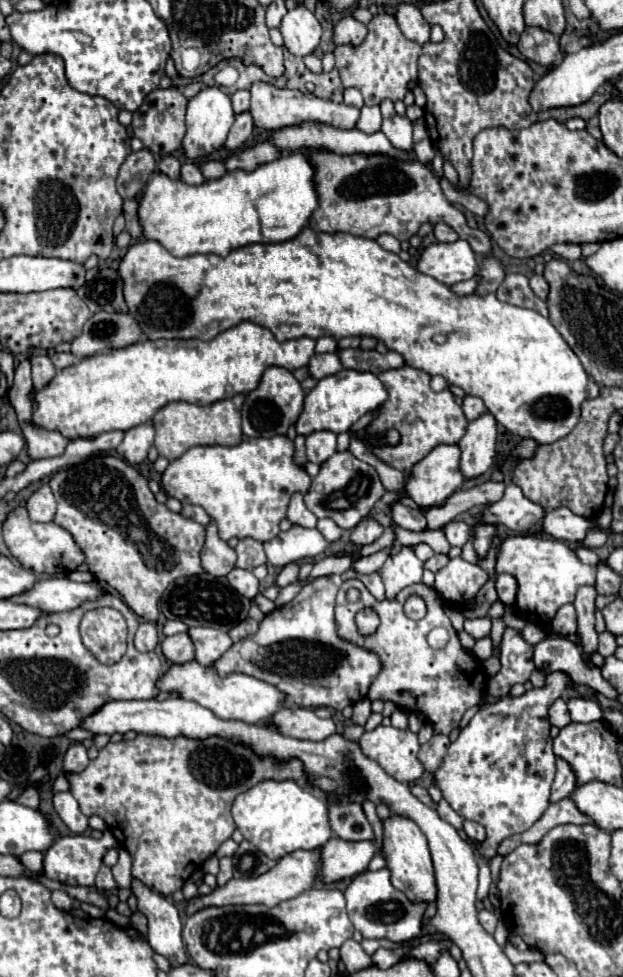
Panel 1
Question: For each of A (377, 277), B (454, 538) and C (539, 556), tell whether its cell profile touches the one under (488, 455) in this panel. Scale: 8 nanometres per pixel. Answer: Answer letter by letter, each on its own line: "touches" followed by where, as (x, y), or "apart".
A: touches (493, 416)
B: apart
C: apart

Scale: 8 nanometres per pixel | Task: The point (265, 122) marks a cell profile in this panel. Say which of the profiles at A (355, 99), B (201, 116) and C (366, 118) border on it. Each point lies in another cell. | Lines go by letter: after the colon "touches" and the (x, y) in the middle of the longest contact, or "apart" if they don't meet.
A: touches (351, 105)
B: apart
C: touches (358, 119)

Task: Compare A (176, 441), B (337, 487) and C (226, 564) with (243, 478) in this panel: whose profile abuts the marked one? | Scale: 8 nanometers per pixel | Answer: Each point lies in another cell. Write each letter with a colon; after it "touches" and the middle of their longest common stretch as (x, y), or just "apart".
A: touches (207, 445)
B: touches (309, 486)
C: touches (217, 531)

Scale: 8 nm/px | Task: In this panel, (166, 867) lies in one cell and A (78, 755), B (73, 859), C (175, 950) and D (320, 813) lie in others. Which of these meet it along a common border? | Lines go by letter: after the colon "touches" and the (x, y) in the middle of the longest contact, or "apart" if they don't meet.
A: touches (77, 772)
B: touches (113, 836)
C: touches (151, 887)
D: touches (258, 783)

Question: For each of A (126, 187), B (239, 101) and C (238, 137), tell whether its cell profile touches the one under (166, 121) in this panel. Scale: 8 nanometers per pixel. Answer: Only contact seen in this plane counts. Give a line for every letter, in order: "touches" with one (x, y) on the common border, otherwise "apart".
A: touches (151, 152)
B: apart
C: apart

